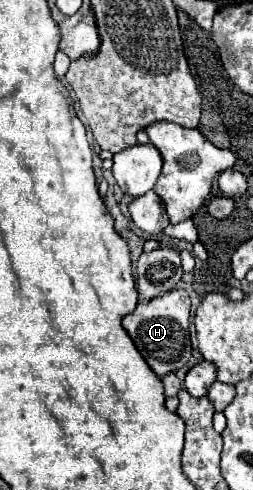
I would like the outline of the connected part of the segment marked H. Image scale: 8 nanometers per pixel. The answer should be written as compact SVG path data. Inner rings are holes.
M171 290L149 302L139 302L137 308L123 318L123 328L129 332L137 350L159 378L163 378L167 372L183 368L191 358L191 344L183 344L189 342L189 312L189 294L185 290Z

